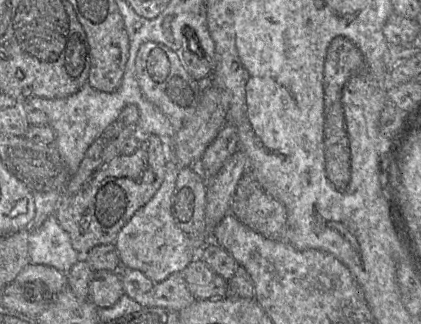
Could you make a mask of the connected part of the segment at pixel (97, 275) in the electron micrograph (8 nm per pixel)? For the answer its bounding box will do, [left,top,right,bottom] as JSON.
[89,271,125,308]

